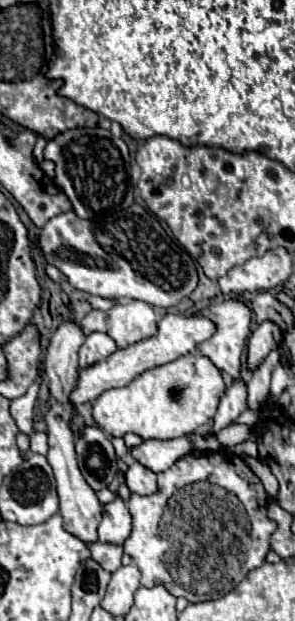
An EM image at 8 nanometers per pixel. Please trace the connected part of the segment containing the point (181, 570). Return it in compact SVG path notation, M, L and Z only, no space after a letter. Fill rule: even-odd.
M230 451L216 453L190 453L180 457L168 471L158 473L158 491L152 495L132 493L128 509L134 519L132 533L124 541L128 553L142 571L142 585L164 585L172 595L186 597L192 603L218 599L230 593L248 571L260 567L270 551L268 537L276 529L266 517L268 495L260 479L250 471L242 457Z

